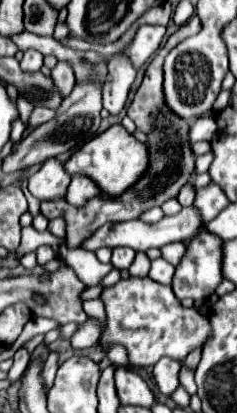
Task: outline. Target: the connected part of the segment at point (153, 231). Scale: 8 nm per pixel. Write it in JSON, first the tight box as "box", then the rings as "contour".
{"box":[82,205,202,251],"contour":[[[194,205],[184,207],[178,215],[172,217],[162,217],[162,221],[148,225],[140,219],[136,221],[126,221],[126,223],[106,223],[102,225],[90,239],[86,239],[82,243],[84,249],[96,251],[100,247],[130,247],[134,251],[146,251],[150,247],[162,247],[166,243],[174,243],[174,241],[186,241],[190,239],[198,229],[202,227],[202,217],[198,217],[198,209],[194,209]]]}

